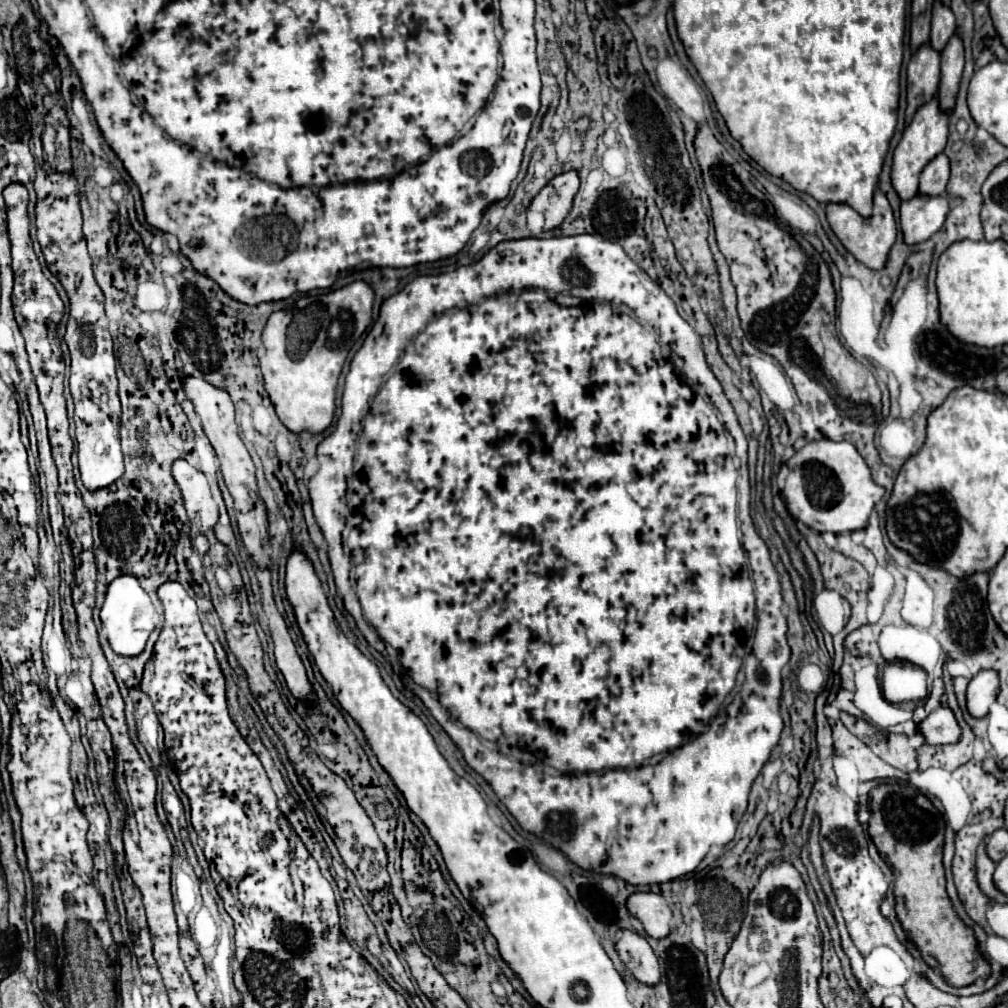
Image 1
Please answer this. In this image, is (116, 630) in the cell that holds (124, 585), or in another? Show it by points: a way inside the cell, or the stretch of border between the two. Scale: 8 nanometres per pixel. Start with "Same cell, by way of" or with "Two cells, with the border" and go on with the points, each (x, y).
Same cell, by way of (119, 608)

